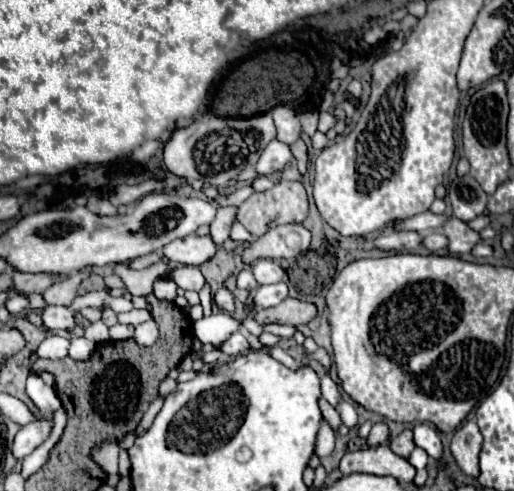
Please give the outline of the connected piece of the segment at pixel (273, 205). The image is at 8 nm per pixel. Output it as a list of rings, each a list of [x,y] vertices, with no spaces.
[[[280,180],[276,182],[270,190],[252,194],[240,208],[238,208],[238,222],[256,238],[264,236],[270,228],[280,226],[280,224],[290,224],[290,222],[304,222],[308,214],[308,196],[306,188],[300,180]]]

